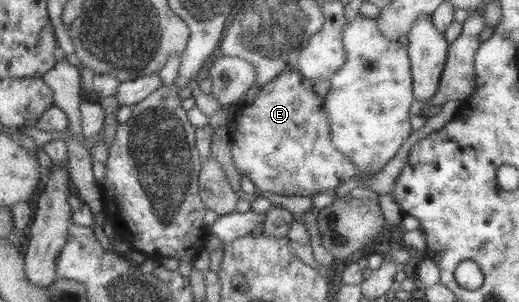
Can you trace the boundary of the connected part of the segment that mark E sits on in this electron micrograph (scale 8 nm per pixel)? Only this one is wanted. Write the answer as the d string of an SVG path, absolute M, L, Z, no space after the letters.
M298 69L288 70L283 72L273 82L266 84L260 88L256 101L245 107L245 111L227 122L227 127L230 131L231 141L233 144L232 156L235 162L235 167L254 184L256 191L259 192L274 192L284 196L308 196L312 197L314 194L320 194L320 192L326 192L326 190L336 190L340 188L344 182L356 178L353 176L362 175L359 168L343 153L334 143L333 134L331 133L331 124L329 116L324 114L324 98L316 92L314 88L314 81L310 78L306 78Z

